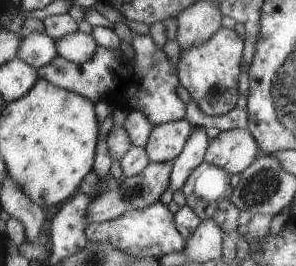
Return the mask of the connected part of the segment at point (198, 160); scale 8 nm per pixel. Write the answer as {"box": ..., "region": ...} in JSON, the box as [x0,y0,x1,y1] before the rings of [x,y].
{"box":[171,127,211,190],"region":[[[194,127],[194,132],[188,139],[182,153],[174,160],[171,174],[171,186],[173,190],[182,189],[192,173],[202,164],[205,164],[205,156],[211,139],[206,134],[206,127]]]}

